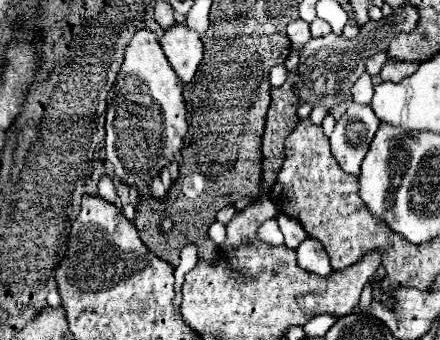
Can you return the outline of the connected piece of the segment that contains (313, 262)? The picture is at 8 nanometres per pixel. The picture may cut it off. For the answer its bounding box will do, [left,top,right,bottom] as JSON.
[296,237,334,277]

